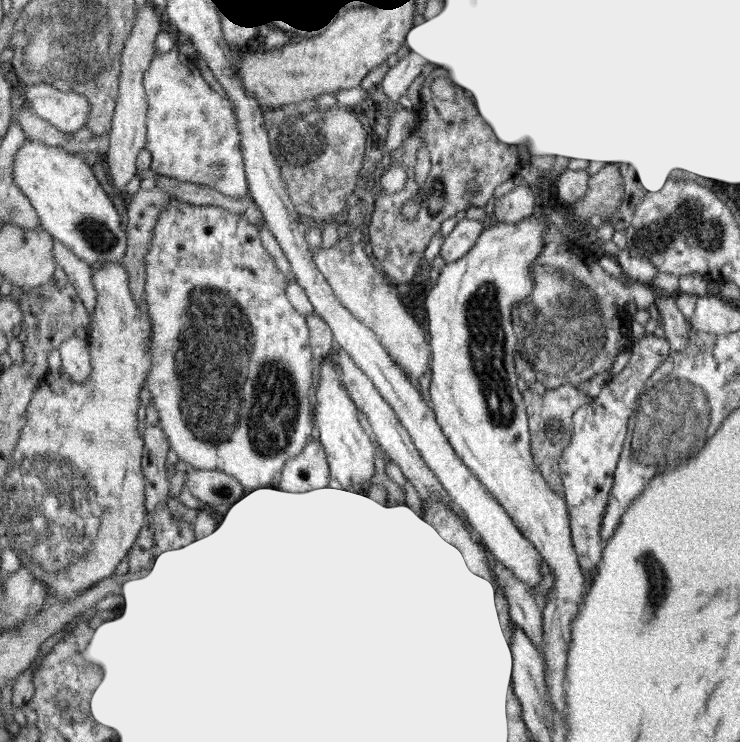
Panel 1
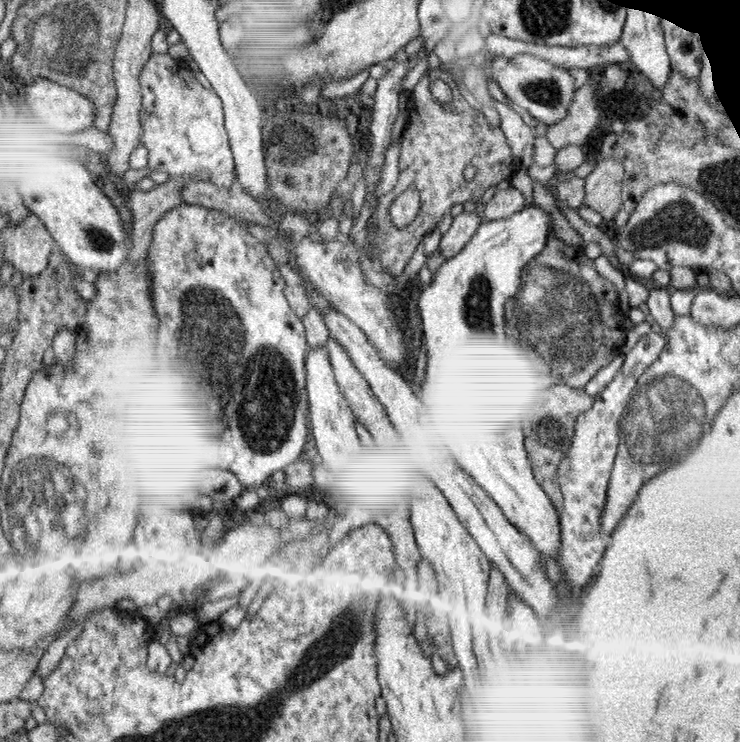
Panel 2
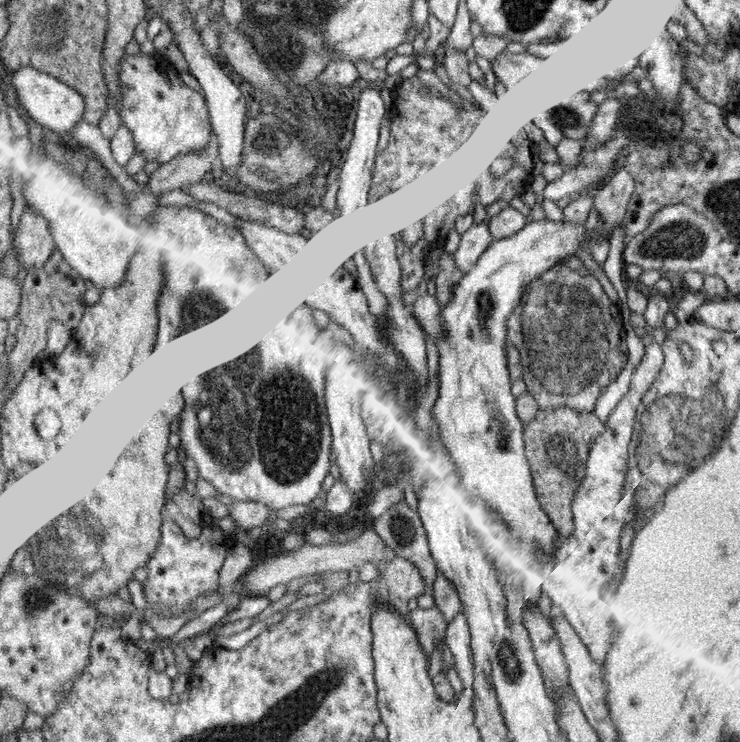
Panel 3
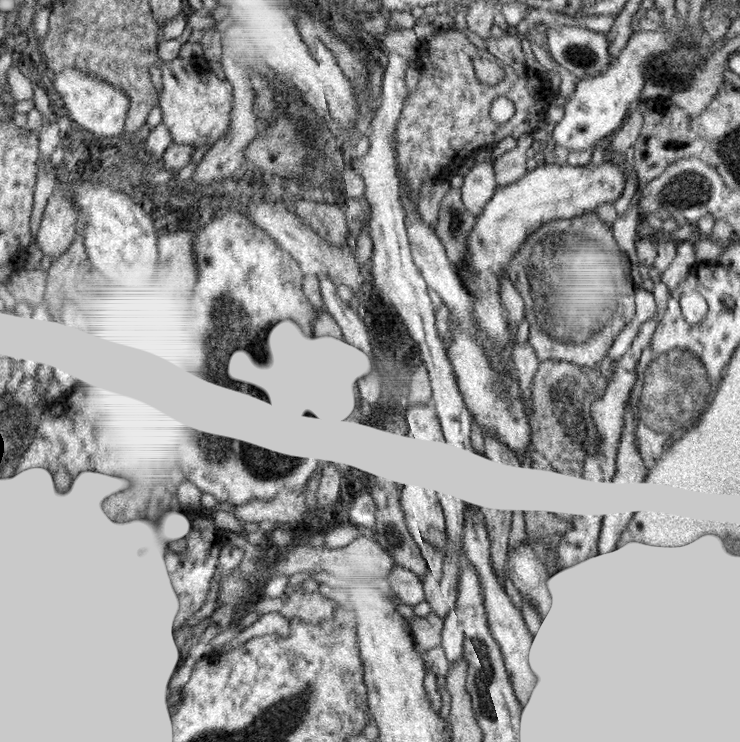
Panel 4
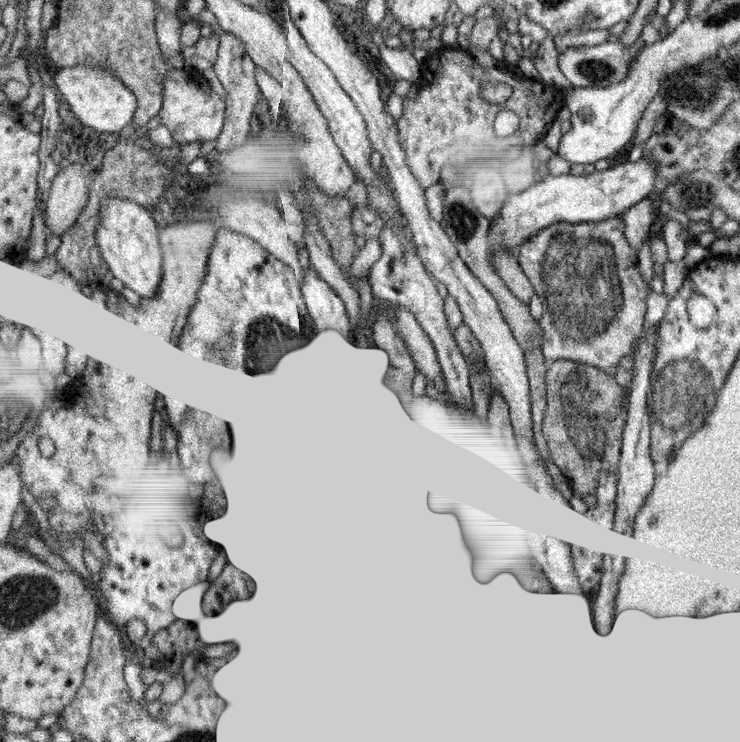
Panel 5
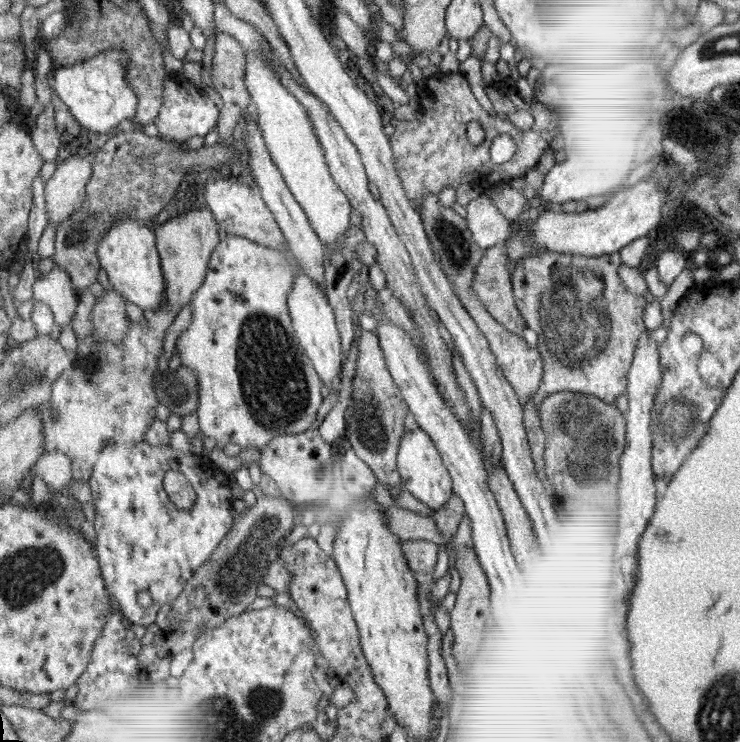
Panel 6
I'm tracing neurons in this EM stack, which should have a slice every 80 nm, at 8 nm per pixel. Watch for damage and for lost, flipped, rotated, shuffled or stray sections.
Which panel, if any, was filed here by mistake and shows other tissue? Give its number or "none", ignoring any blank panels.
none

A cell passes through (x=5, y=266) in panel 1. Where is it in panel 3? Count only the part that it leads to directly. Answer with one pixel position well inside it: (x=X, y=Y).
(x=35, y=242)

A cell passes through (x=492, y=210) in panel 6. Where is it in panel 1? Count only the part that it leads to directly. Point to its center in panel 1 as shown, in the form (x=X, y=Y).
(x=457, y=244)

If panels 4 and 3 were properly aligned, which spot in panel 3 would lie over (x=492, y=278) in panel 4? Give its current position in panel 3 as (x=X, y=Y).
(x=491, y=328)

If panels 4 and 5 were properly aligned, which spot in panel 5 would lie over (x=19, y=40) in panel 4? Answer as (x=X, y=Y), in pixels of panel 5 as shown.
(x=16, y=43)

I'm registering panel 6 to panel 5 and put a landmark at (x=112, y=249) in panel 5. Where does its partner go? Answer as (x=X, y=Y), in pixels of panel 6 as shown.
(x=104, y=255)

